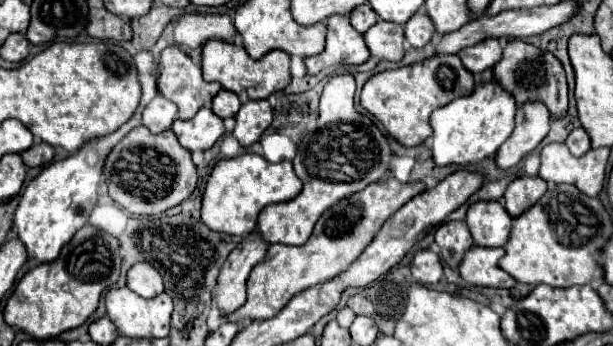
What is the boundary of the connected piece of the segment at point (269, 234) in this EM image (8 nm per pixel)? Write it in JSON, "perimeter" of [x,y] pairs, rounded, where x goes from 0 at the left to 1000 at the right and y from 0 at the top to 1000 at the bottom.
{"perimeter":[[[542,223],[529,251],[522,286],[519,361],[512,379],[493,396],[476,465],[486,517],[496,529],[496,546],[489,552],[489,564],[467,587],[447,587],[447,598],[434,598],[434,610],[427,610],[427,621],[421,627],[421,668],[440,702],[499,702],[522,621],[555,575],[591,552],[604,529],[623,523],[636,494],[639,454],[643,442],[633,419],[633,396],[623,390],[623,379],[607,355],[604,338],[577,315],[577,223]]]}

